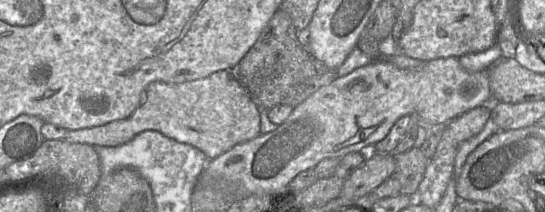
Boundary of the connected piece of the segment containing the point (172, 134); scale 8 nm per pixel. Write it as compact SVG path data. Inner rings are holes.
M221 70L206 78L182 83L151 82L140 105L130 116L100 126L68 130L64 140L113 147L129 142L146 130L159 131L177 142L189 144L211 160L235 145L259 136L260 114L246 88L233 75L233 70Z

